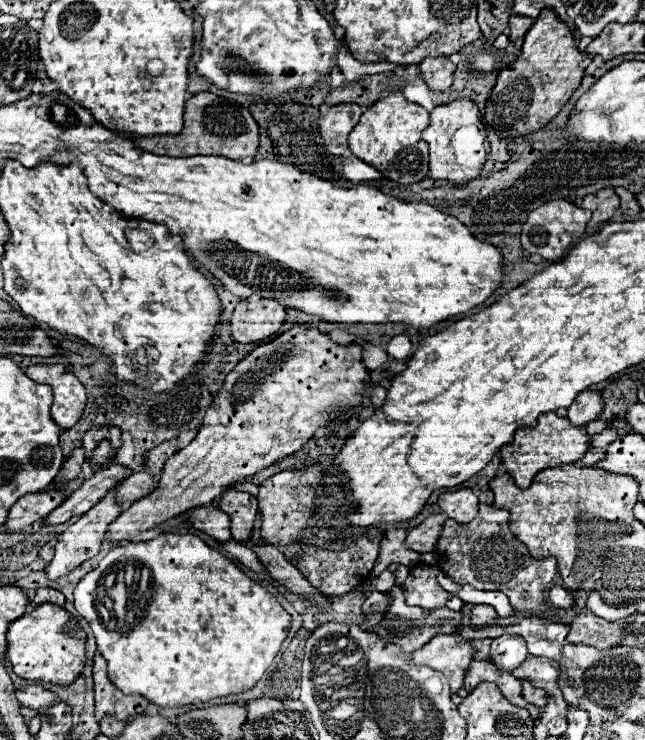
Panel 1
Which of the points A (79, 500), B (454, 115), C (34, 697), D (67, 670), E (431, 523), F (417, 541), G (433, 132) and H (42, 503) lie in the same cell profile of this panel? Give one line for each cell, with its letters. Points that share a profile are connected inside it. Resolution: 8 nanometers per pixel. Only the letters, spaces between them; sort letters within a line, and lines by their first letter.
A
B G
C
D
E F
H

